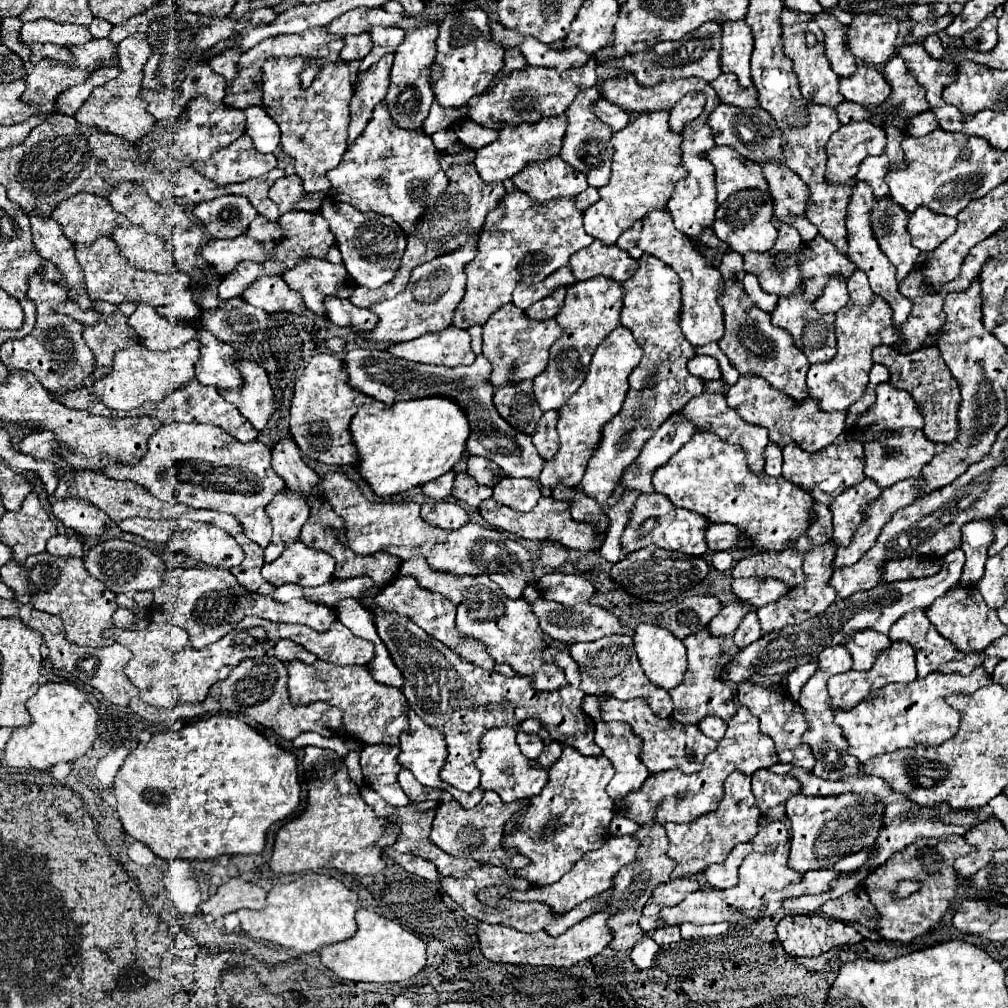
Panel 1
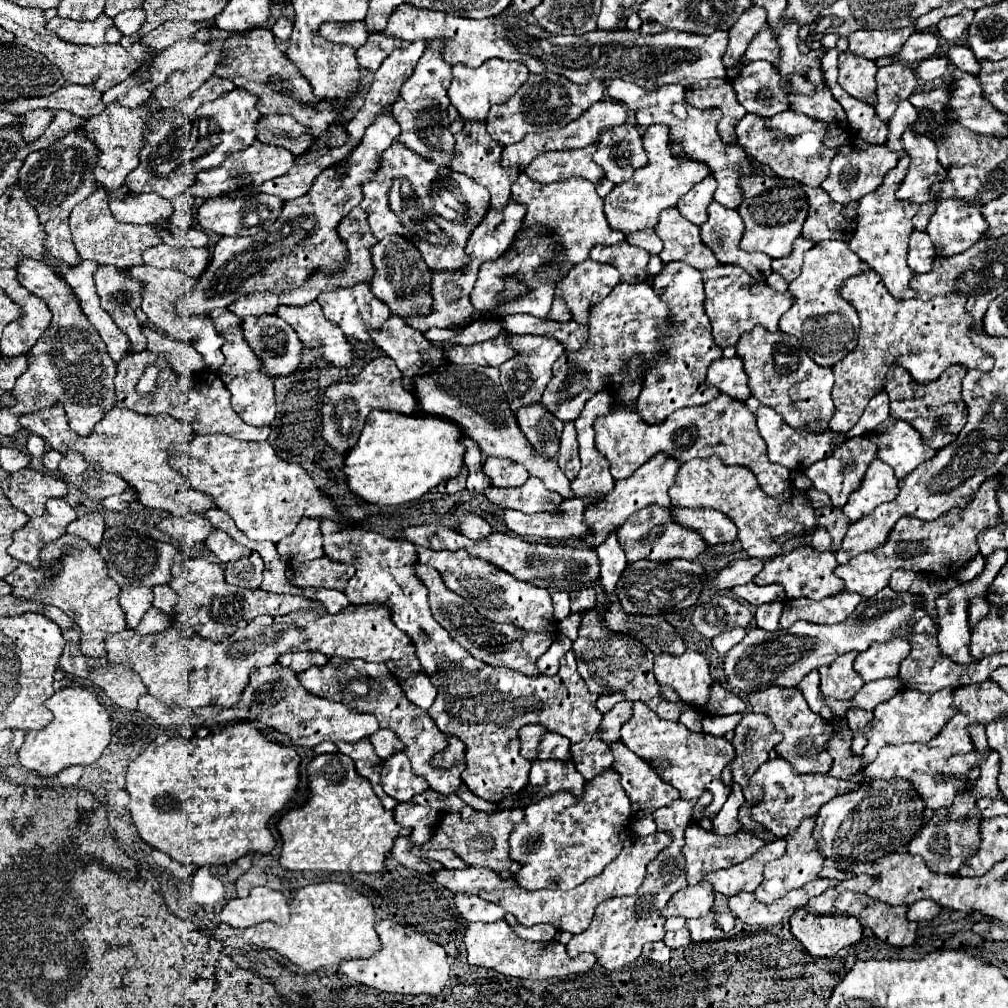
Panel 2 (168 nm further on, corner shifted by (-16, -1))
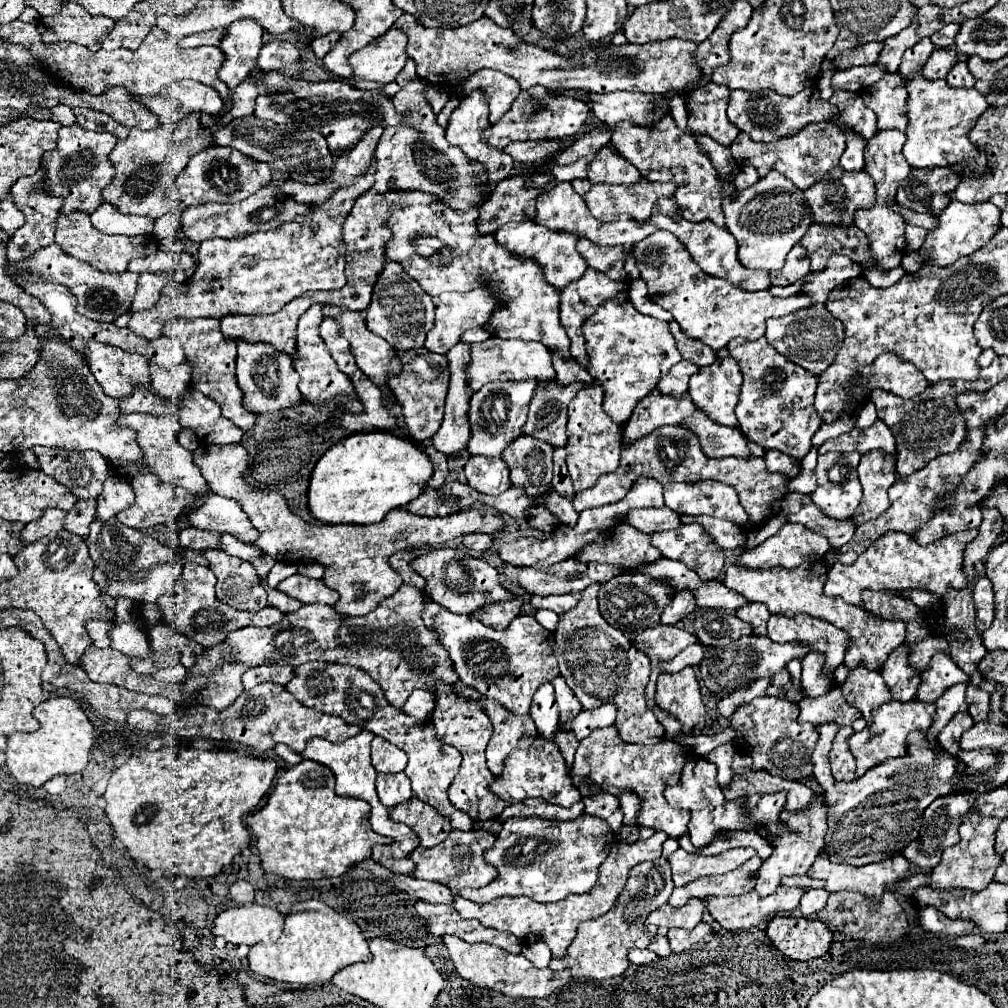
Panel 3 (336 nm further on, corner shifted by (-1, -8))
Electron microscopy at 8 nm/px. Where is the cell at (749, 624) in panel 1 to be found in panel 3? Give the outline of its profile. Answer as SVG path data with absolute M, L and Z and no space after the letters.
M747 604L741 610L735 612L741 620L749 622L751 626L755 626L755 634L767 634L767 620L769 620L769 610L765 604Z

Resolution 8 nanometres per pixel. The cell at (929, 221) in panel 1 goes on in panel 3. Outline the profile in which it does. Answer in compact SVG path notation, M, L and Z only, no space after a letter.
M951 200L951 204L937 216L939 226L927 234L923 248L919 250L925 264L933 266L951 266L955 260L973 254L975 250L983 248L1001 228L1001 210L991 202L981 204L963 204L959 200Z

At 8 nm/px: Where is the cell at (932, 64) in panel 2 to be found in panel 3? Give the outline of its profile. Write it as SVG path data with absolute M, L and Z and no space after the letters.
M939 48L931 54L931 58L927 60L923 74L929 80L937 80L937 78L947 78L949 70L957 64L957 52L953 48Z

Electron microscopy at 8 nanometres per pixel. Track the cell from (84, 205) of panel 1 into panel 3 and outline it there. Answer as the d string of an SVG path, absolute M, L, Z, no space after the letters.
M73 214L69 218L59 218L55 242L69 256L75 256L77 260L87 262L103 272L125 272L127 264L133 258L143 258L157 252L157 240L153 236L107 236L91 226L87 214Z

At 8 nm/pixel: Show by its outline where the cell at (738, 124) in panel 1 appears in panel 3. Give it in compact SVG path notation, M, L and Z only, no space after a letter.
M835 122L805 126L805 130L801 130L801 134L795 134L793 138L781 138L777 142L777 148L767 146L767 144L757 144L747 134L741 134L737 138L737 142L733 142L733 146L731 146L731 154L733 154L735 162L755 166L761 178L767 176L771 170L777 170L783 176L787 176L789 180L793 180L793 184L799 190L811 188L831 168L835 168L839 164L839 158L841 158L843 150L845 150L845 134L841 134L841 130Z

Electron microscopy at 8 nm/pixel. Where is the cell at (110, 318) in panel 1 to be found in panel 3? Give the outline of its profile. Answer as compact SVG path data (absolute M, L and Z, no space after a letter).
M57 244L43 246L27 260L7 262L5 272L13 280L17 280L21 272L29 272L29 274L35 274L37 278L43 278L45 282L67 286L73 292L73 296L77 298L77 312L81 316L87 316L87 318L99 320L99 322L113 322L117 316L127 314L131 310L131 302L133 302L137 278L139 278L139 274L133 274L133 272L123 272L123 274L101 272L101 270L65 254Z

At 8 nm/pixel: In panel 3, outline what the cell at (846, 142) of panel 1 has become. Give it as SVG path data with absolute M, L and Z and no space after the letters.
M837 166L837 170L831 170L825 174L821 182L805 190L805 198L813 210L813 218L817 224L823 226L853 226L855 224L855 212L859 208L873 208L875 206L875 186L873 180L861 172L843 174L843 170Z

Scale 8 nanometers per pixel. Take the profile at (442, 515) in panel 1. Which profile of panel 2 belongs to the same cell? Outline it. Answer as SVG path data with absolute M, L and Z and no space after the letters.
M470 511L458 519L458 533L462 533L468 539L484 539L492 533L492 529L484 517Z

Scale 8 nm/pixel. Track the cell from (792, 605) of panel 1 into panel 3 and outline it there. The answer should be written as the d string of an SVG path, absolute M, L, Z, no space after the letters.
M773 614L769 618L769 638L773 642L801 642L813 646L813 650L825 654L825 674L833 674L843 662L849 646L849 636L843 630L833 628L827 622L797 614L793 618Z

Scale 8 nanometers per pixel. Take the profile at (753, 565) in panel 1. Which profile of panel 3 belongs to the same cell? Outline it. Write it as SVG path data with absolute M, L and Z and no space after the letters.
M813 562L805 566L797 566L793 570L775 566L773 570L753 570L747 566L733 564L725 572L723 584L731 588L733 592L745 596L749 602L763 602L767 604L771 614L781 614L781 616L795 616L795 614L809 614L813 618L825 620L849 634L849 648L845 652L843 664L849 670L855 670L857 666L869 668L869 670L879 670L889 654L905 642L905 624L903 622L889 622L889 620L879 620L873 618L871 614L865 614L861 606L853 606L843 602L843 598L829 598L823 594L825 586L825 576L827 568L823 562Z

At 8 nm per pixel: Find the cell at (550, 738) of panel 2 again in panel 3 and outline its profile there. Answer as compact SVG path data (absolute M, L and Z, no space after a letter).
M537 738L537 742L533 742L529 748L513 750L513 754L509 754L503 762L503 772L489 784L489 790L509 804L523 802L527 798L543 798L551 804L567 808L581 800L579 790L571 784L569 768L561 756L561 750L555 742L545 738Z

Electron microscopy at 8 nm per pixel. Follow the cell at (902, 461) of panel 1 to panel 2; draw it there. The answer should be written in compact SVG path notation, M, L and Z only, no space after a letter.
M894 417L880 423L870 433L870 439L878 445L878 459L884 459L884 463L894 469L896 479L904 479L920 463L936 455L936 451L922 441L910 423Z

